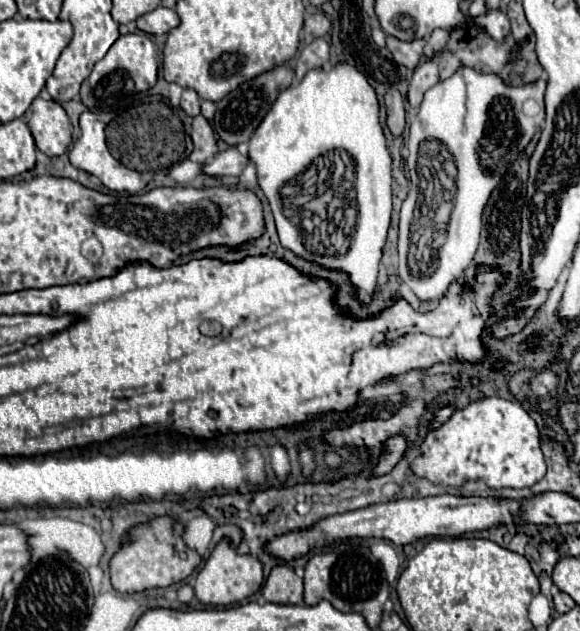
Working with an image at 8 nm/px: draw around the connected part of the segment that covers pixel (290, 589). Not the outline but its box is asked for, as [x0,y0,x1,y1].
[263,565,303,603]

